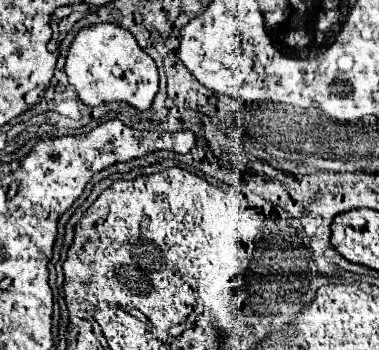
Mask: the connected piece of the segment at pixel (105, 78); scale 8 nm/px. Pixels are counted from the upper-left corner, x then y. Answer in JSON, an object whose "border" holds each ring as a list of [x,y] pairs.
{"border":[[[112,22],[82,28],[76,34],[66,56],[66,74],[68,82],[76,88],[78,98],[87,106],[118,100],[128,102],[138,110],[146,110],[158,92],[158,82],[148,82],[148,76],[158,78],[156,62],[138,46],[132,32],[126,32],[120,24]]]}

